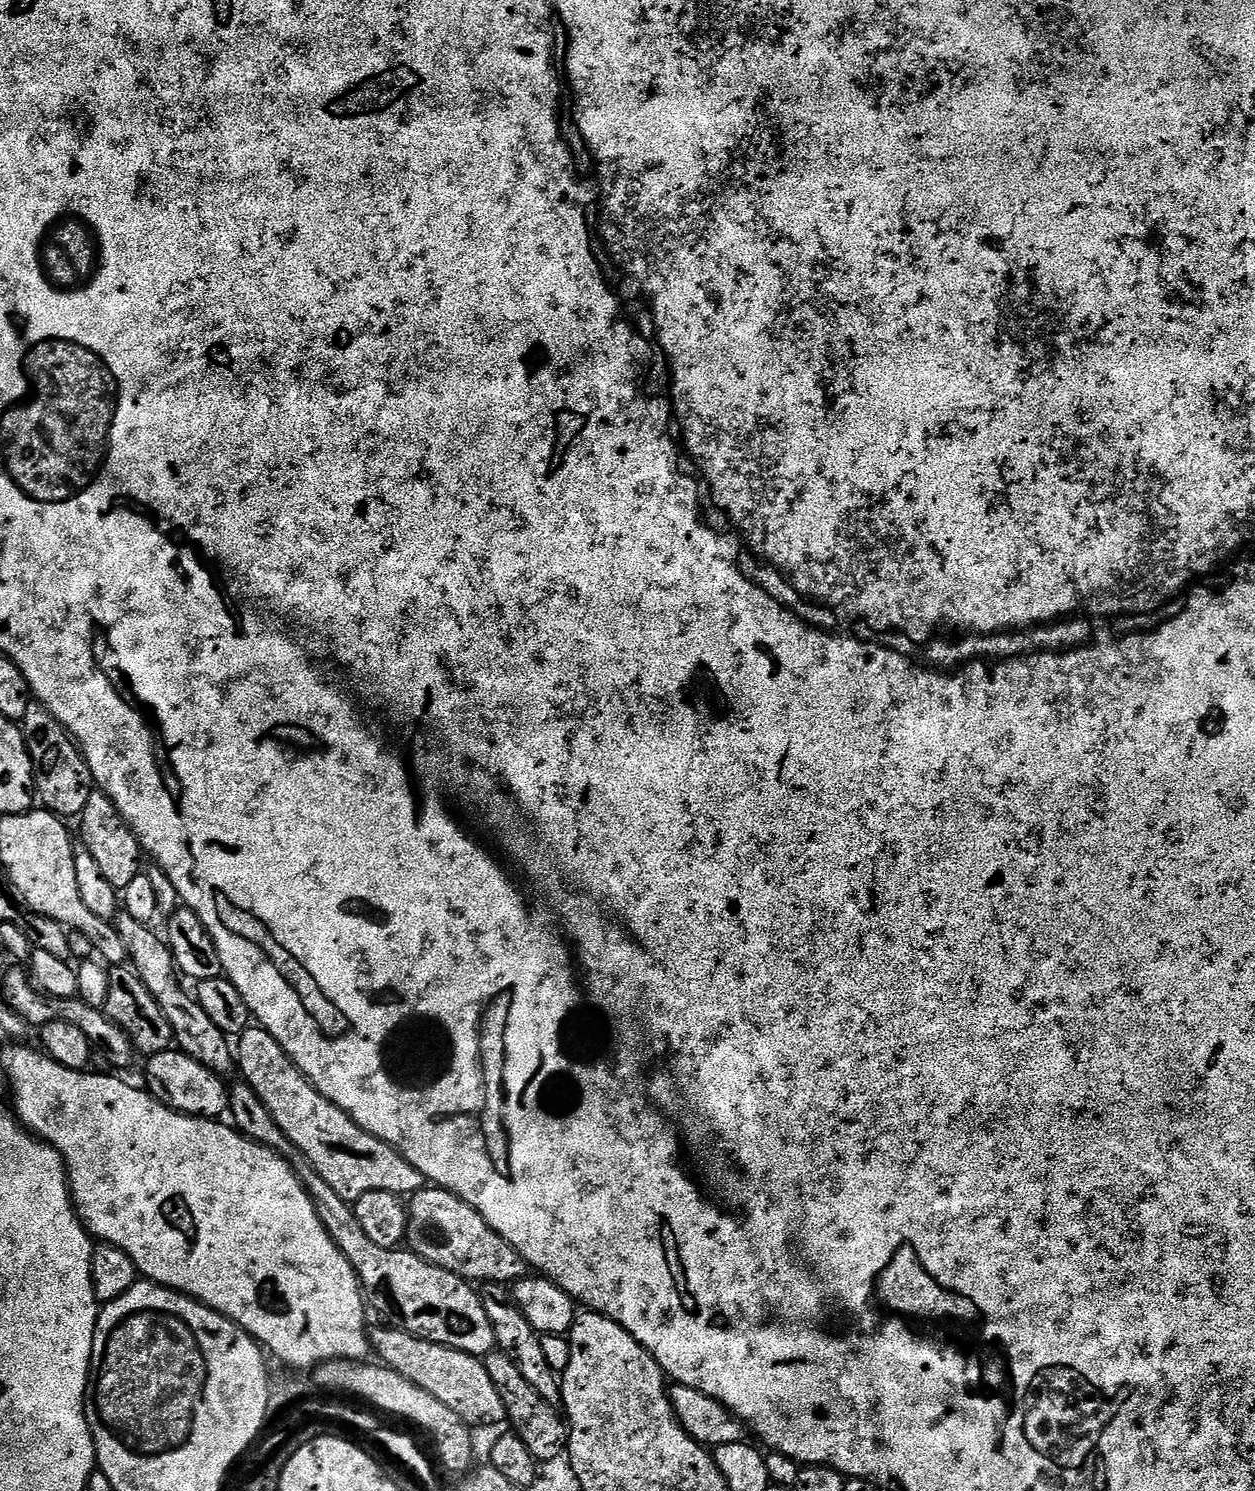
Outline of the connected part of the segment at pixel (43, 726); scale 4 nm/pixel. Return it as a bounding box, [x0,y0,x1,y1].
[18,703,94,818]

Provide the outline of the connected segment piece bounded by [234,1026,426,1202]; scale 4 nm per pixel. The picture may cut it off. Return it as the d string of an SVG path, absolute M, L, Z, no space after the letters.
M249 1026L238 1037L234 1048L234 1060L243 1083L258 1094L260 1101L270 1110L274 1122L290 1138L290 1142L310 1161L312 1168L331 1186L338 1198L355 1202L362 1194L370 1194L374 1190L393 1192L401 1198L411 1197L425 1187L424 1175L398 1150L394 1150L386 1142L374 1138L366 1130L362 1130L334 1102L330 1102L314 1087L298 1070L298 1066L278 1046L275 1038L265 1028Z

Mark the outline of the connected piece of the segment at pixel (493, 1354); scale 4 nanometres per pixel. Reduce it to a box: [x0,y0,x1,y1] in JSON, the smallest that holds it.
[483,1350,568,1462]

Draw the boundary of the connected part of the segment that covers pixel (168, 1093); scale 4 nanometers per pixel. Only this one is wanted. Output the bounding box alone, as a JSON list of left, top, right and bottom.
[144,1050,230,1118]

